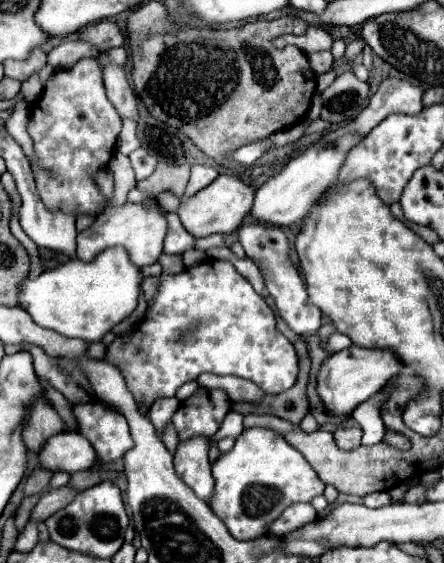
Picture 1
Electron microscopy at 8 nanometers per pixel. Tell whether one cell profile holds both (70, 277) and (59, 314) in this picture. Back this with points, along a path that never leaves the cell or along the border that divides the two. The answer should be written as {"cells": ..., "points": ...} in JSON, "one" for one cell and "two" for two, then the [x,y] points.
{"cells":"one","points":[[68,296]]}

